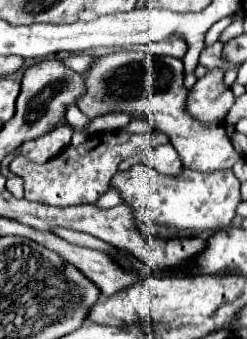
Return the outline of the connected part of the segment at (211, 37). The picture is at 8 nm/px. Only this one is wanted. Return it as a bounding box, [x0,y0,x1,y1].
[205,18,230,47]

